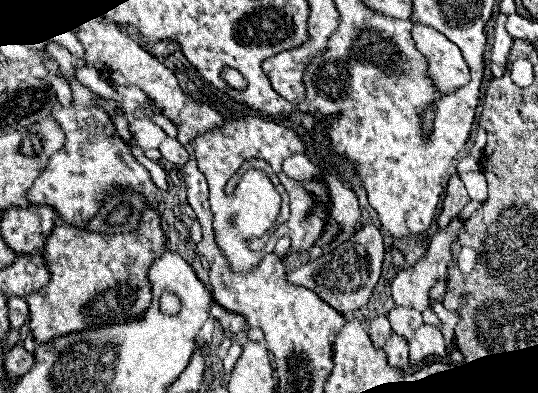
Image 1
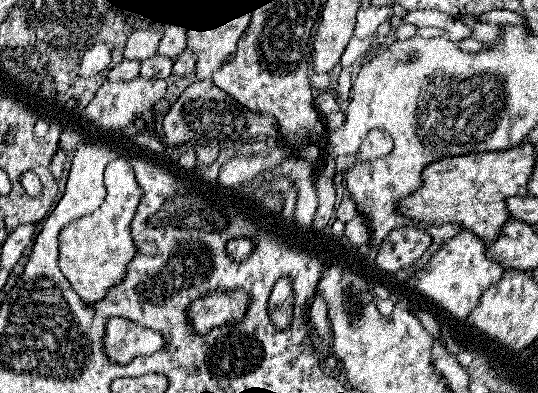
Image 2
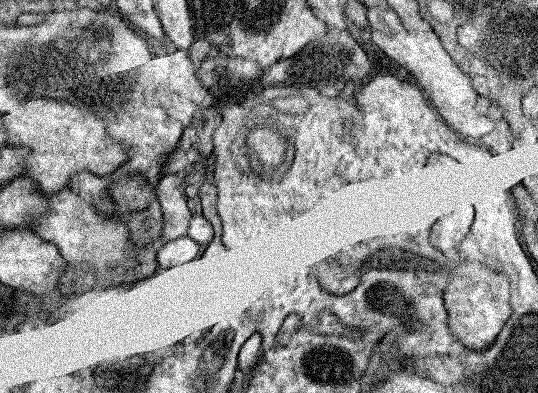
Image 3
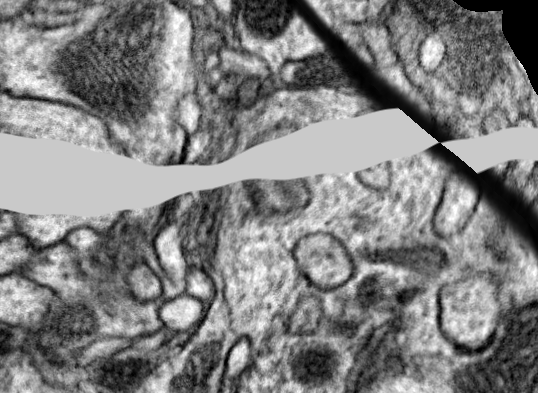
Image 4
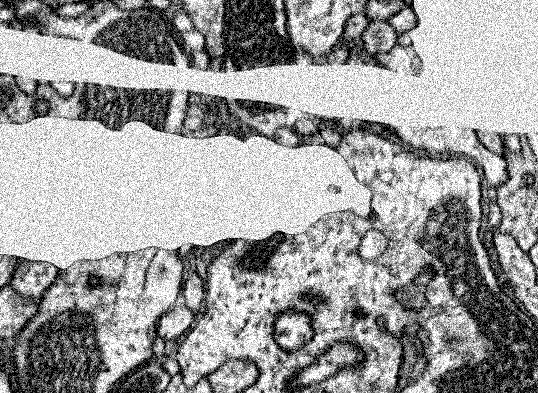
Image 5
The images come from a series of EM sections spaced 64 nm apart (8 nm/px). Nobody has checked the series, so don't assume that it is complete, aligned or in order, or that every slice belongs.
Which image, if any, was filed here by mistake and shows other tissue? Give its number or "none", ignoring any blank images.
none

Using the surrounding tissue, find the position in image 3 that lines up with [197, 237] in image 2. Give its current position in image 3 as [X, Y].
[382, 277]

